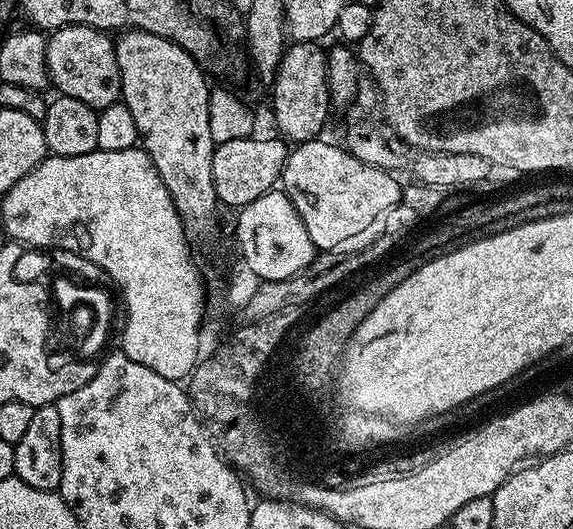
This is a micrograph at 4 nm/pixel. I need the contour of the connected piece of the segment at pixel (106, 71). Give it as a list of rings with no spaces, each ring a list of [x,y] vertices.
[[[86,25],[60,27],[47,36],[46,65],[51,86],[66,97],[74,97],[97,109],[120,99],[120,74],[113,36]]]

